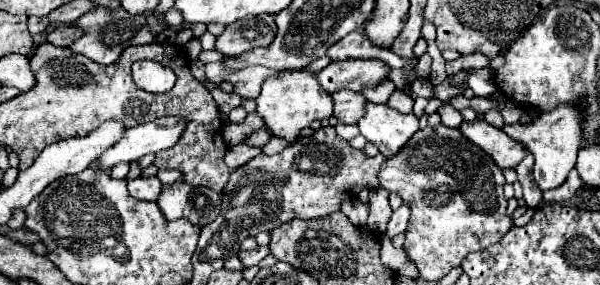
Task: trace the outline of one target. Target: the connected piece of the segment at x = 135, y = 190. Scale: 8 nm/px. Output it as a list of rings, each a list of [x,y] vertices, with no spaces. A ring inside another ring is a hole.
[[[137,177],[127,181],[129,195],[143,201],[155,201],[161,191],[161,181],[157,177]]]

